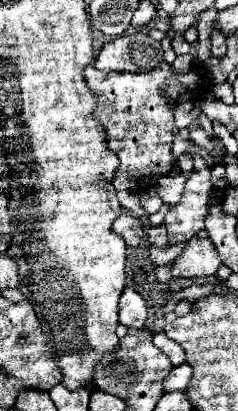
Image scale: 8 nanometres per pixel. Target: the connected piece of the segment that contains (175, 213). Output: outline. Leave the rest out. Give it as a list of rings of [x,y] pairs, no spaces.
[[[193,155],[193,163],[199,167],[191,171],[181,201],[173,205],[165,215],[169,239],[177,243],[191,239],[199,229],[205,227],[205,201],[209,201],[209,189],[213,189],[205,161],[199,155]]]

